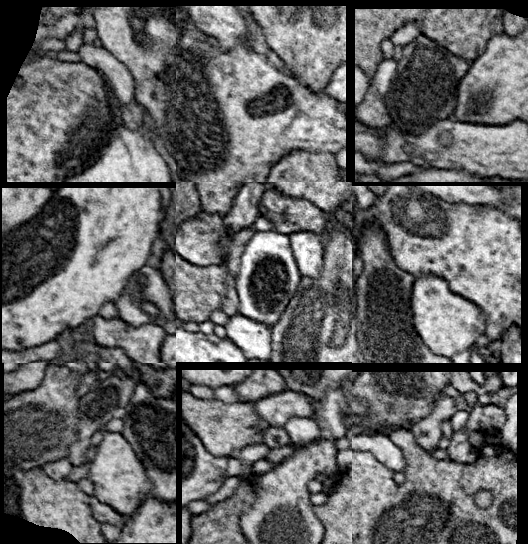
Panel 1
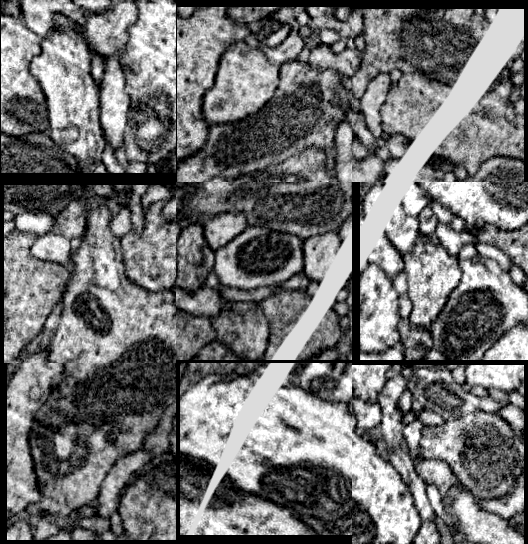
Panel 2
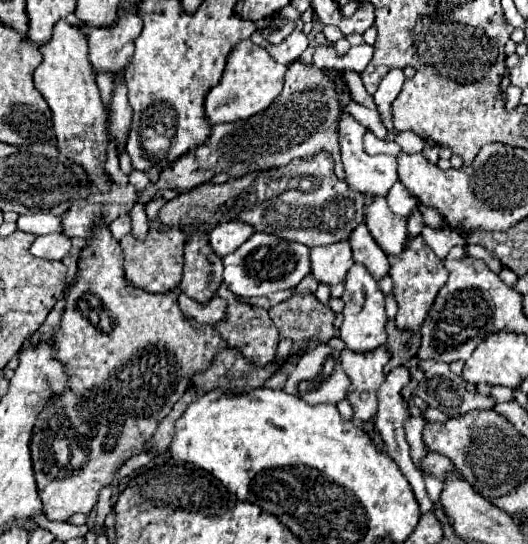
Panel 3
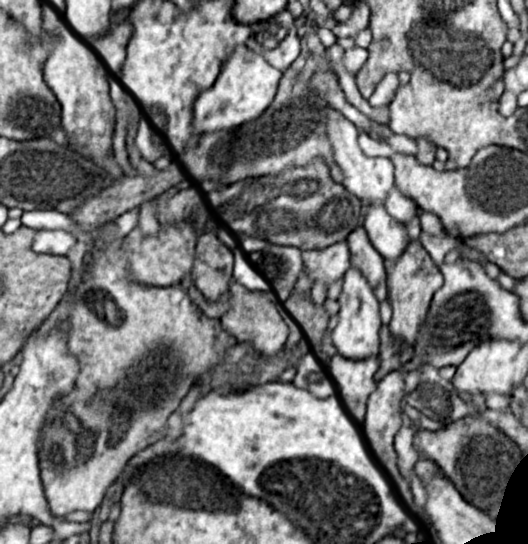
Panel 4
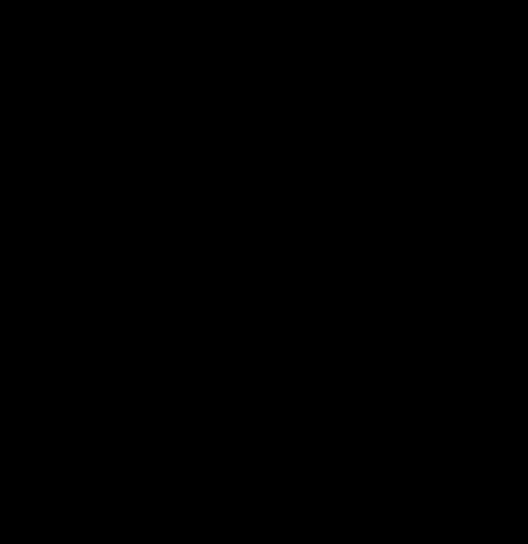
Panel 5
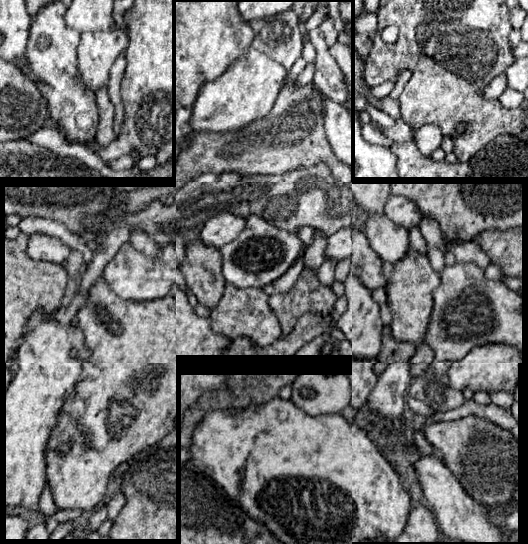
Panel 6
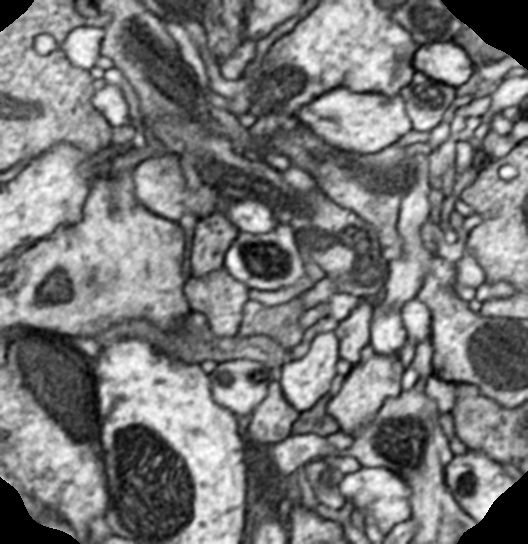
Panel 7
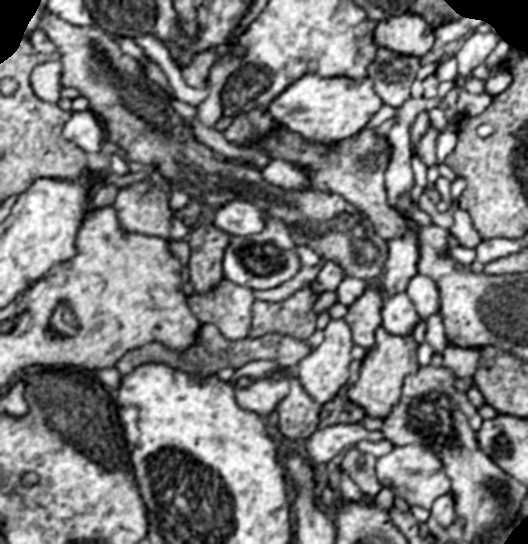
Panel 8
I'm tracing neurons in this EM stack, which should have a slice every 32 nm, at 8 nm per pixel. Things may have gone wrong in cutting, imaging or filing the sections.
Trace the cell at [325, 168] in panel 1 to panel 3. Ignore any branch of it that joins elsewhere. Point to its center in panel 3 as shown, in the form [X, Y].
[155, 264]

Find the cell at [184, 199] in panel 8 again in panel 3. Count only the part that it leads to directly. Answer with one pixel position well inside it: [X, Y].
[140, 222]

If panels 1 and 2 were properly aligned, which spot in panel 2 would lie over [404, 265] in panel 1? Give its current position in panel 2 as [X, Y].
[204, 138]

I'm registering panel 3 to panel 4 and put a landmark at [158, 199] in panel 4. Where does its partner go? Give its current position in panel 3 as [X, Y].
[147, 207]

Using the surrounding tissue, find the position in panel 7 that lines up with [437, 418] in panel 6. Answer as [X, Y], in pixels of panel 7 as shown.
[309, 504]

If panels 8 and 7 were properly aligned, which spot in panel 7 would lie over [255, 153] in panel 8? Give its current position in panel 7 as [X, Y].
[276, 153]

